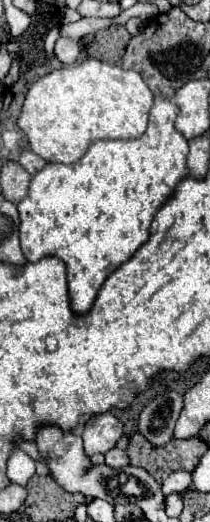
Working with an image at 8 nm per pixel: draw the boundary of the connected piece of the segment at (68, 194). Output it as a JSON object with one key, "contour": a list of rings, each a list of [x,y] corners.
{"contour":[[[155,98],[149,114],[147,130],[135,140],[97,140],[77,164],[47,164],[31,180],[29,194],[19,202],[19,236],[21,250],[27,262],[37,262],[45,256],[57,256],[67,266],[71,310],[83,316],[91,310],[95,296],[107,276],[127,262],[135,250],[147,242],[151,220],[175,192],[177,184],[187,176],[187,140],[175,130],[179,108],[175,102]]]}

